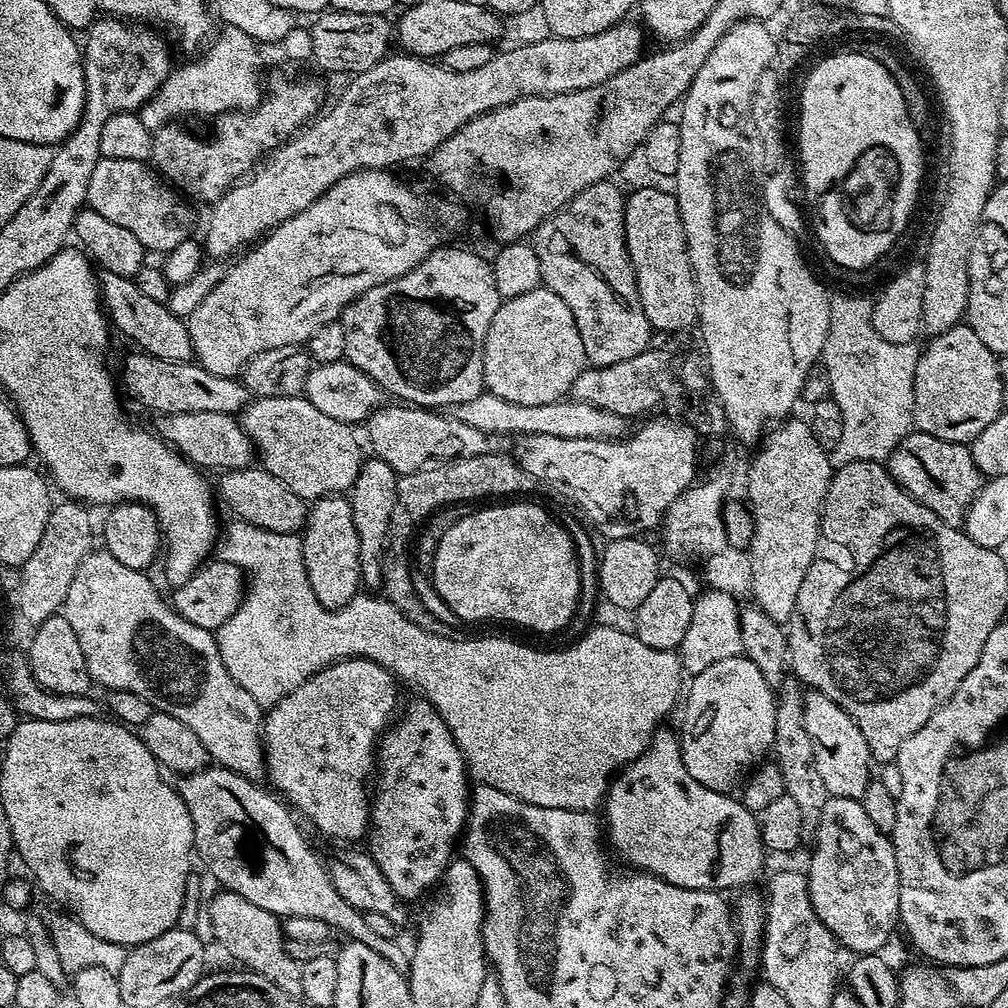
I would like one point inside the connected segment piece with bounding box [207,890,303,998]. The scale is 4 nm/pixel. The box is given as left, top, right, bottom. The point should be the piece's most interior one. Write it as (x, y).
(255, 938)

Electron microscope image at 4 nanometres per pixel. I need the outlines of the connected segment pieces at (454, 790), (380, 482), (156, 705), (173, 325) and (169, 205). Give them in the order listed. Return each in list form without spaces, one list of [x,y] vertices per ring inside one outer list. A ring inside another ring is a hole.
[[[423,698],[406,704],[395,723],[378,741],[378,775],[374,780],[374,795],[370,800],[370,831],[366,837],[366,848],[400,899],[413,902],[427,888],[435,889],[443,881],[444,871],[457,855],[468,822],[470,776],[454,734],[433,704]]]
[[[375,458],[365,459],[358,478],[350,489],[354,526],[358,526],[358,552],[360,554],[360,578],[363,587],[376,590],[383,585],[382,566],[384,547],[388,541],[388,531],[392,528],[394,510],[398,507],[398,482],[400,476],[386,462]]]
[[[92,550],[78,566],[62,607],[66,622],[70,622],[82,645],[82,654],[86,654],[86,666],[93,681],[97,685],[100,683],[104,690],[130,690],[146,698],[153,710],[186,722],[186,726],[198,734],[198,742],[206,746],[209,761],[234,770],[234,774],[242,774],[242,778],[247,780],[263,781],[266,765],[262,704],[248,691],[242,690],[234,678],[230,678],[230,670],[226,670],[226,662],[222,662],[215,635],[179,616],[171,603],[160,597],[147,571],[130,570],[130,566],[122,566],[122,562],[118,562],[118,558],[111,556],[107,550],[99,551]]]
[[[101,271],[98,276],[100,298],[111,327],[116,328],[128,340],[133,340],[139,351],[158,358],[162,362],[189,363],[193,359],[192,339],[188,325],[174,315],[167,304],[154,302],[147,294],[138,290],[135,279],[118,278],[118,274]]]
[[[119,154],[105,155],[91,170],[92,185],[88,191],[88,204],[102,218],[126,226],[130,234],[138,237],[145,249],[152,248],[167,254],[178,242],[189,239],[192,232],[192,212],[185,197],[173,188],[155,167],[142,160],[122,158]]]

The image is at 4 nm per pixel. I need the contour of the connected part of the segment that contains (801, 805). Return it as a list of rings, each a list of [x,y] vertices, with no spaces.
[[[785,675],[776,693],[776,725],[774,726],[774,742],[772,752],[774,763],[778,767],[784,790],[787,796],[798,802],[798,810],[802,813],[802,826],[805,833],[815,833],[820,824],[822,810],[826,810],[826,802],[830,798],[822,777],[818,775],[818,765],[814,763],[814,742],[810,742],[810,734],[806,734],[804,721],[804,693],[799,680],[795,676]]]

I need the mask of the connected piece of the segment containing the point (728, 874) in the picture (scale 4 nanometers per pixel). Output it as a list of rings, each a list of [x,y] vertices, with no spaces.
[[[657,731],[645,752],[620,769],[608,785],[608,795],[602,805],[602,820],[611,851],[613,848],[633,869],[660,876],[674,886],[690,890],[747,889],[763,874],[766,857],[757,813],[748,810],[735,795],[710,790],[702,786],[702,782],[694,782],[682,762],[679,735],[675,731],[664,731]]]

